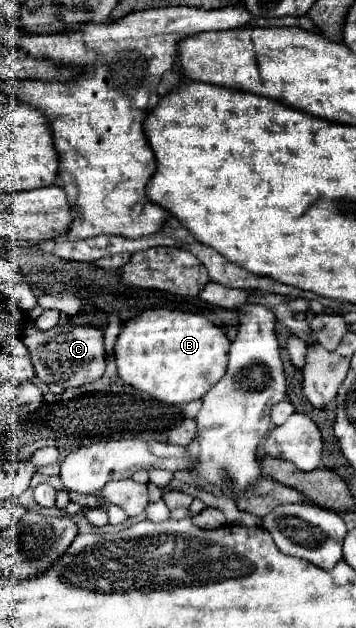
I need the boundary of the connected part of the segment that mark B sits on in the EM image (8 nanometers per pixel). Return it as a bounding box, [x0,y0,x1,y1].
[113,308,229,404]

